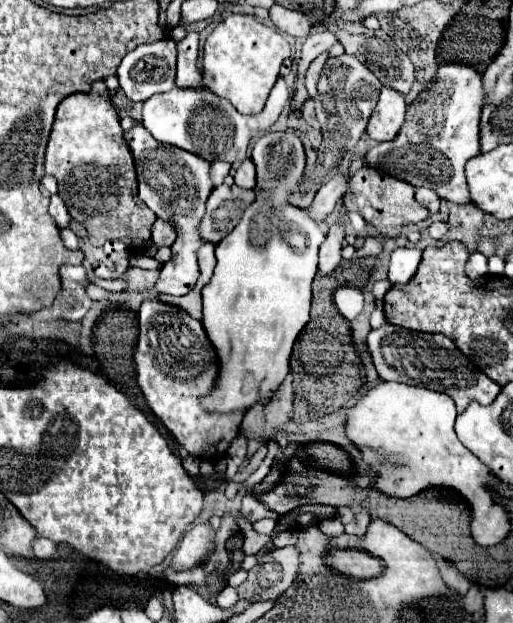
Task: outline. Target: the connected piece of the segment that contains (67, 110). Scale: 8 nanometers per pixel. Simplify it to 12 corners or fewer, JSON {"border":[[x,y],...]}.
{"border":[[104,81],[58,105],[44,169],[92,245],[156,215]]}

